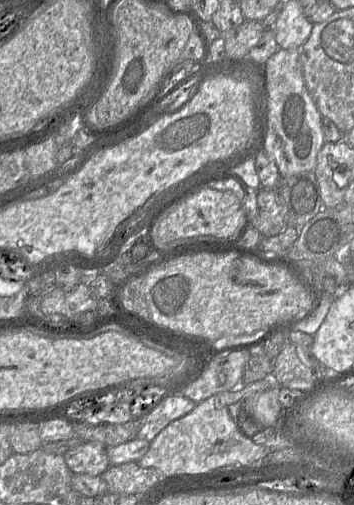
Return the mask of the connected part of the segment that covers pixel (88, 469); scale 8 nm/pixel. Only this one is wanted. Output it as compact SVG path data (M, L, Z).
M82 442L63 454L72 473L100 476L111 464L106 448L99 442Z

